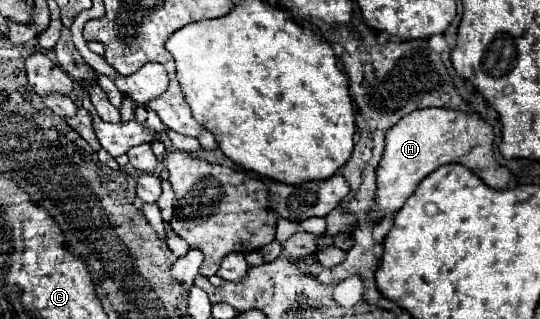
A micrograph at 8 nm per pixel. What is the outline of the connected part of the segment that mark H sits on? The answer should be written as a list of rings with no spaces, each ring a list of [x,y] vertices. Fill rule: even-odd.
[[[426,107],[404,115],[388,133],[384,157],[378,165],[378,191],[374,219],[382,219],[390,211],[398,211],[404,201],[416,191],[420,181],[434,169],[446,163],[460,163],[476,171],[486,185],[504,189],[512,177],[510,169],[498,165],[494,159],[494,129],[478,113],[464,113],[458,109]]]

